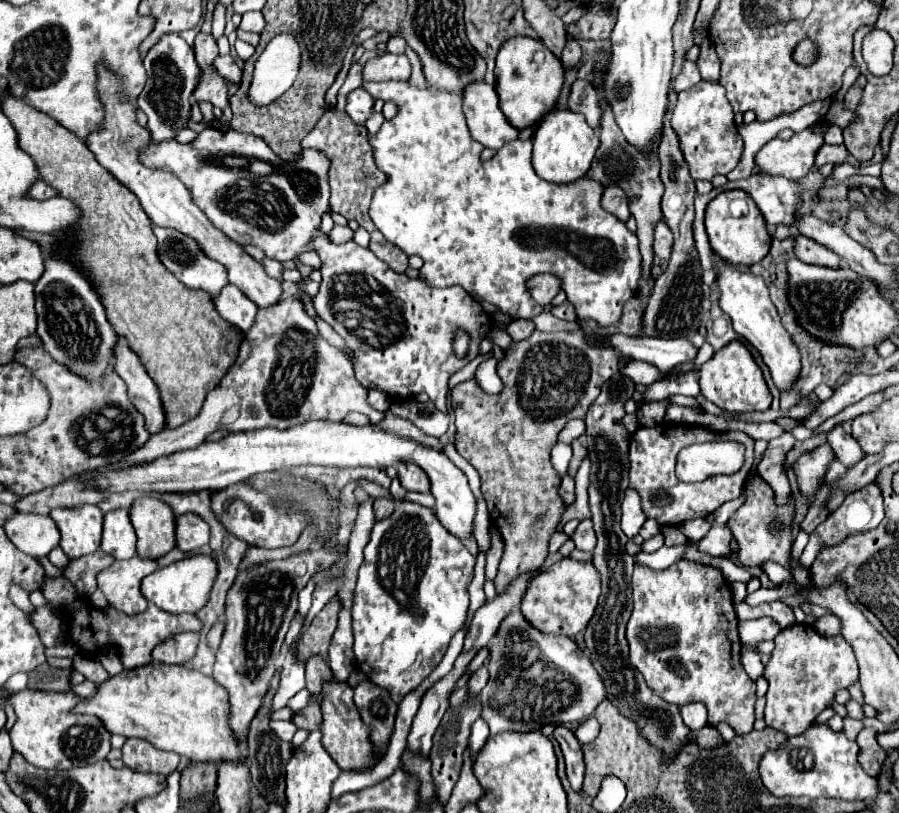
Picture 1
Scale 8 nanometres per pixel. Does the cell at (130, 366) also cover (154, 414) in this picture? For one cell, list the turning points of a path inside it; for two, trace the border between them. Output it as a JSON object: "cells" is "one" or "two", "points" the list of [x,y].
{"cells":"one","points":[[154,409]]}

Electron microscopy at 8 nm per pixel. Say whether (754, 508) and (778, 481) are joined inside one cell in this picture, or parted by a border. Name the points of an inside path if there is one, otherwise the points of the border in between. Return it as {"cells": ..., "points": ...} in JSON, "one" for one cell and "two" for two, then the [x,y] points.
{"cells":"two","points":[[757,475],[760,475],[774,491],[776,506],[787,506],[789,499],[792,498]]}

